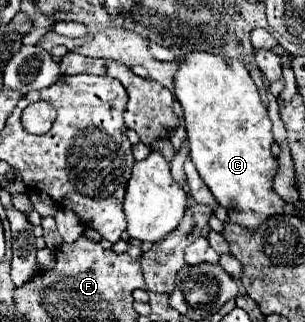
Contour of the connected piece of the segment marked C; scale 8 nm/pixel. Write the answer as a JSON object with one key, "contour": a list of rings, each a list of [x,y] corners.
{"contour":[[[198,50],[188,52],[174,74],[174,94],[184,112],[184,124],[190,142],[190,158],[200,178],[212,190],[218,204],[230,210],[230,220],[246,228],[258,228],[268,214],[282,214],[284,200],[278,198],[278,194],[272,190],[272,180],[278,170],[278,164],[270,152],[270,146],[274,142],[270,130],[272,122],[266,114],[266,106],[260,102],[258,90],[248,74],[248,68],[240,60],[226,58],[222,54]]]}

